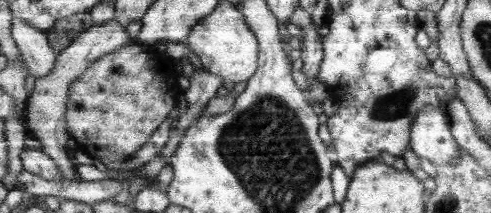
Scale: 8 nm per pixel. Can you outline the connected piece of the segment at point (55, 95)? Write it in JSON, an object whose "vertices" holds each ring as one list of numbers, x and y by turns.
{"vertices":[[117,19,109,21,106,25,94,25,78,37,64,52,59,53,58,62,52,74,36,81,34,93,30,95,27,103,26,127,29,135,42,143,42,151,46,152,60,166,65,175,63,179,78,179,77,164,72,153,66,147,68,139,71,138,66,115,70,91,72,91,74,83,78,82,100,58,116,52,122,47,133,45,133,43,134,38,128,36,124,25]]}

